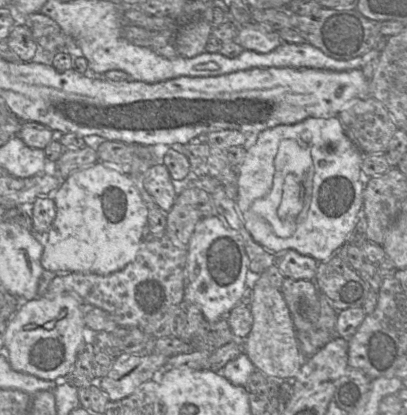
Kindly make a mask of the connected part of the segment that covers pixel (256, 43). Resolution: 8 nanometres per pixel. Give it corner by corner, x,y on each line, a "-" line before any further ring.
253,22
241,26
233,40
244,50
267,53
283,43
278,33
271,28
265,28
265,26

